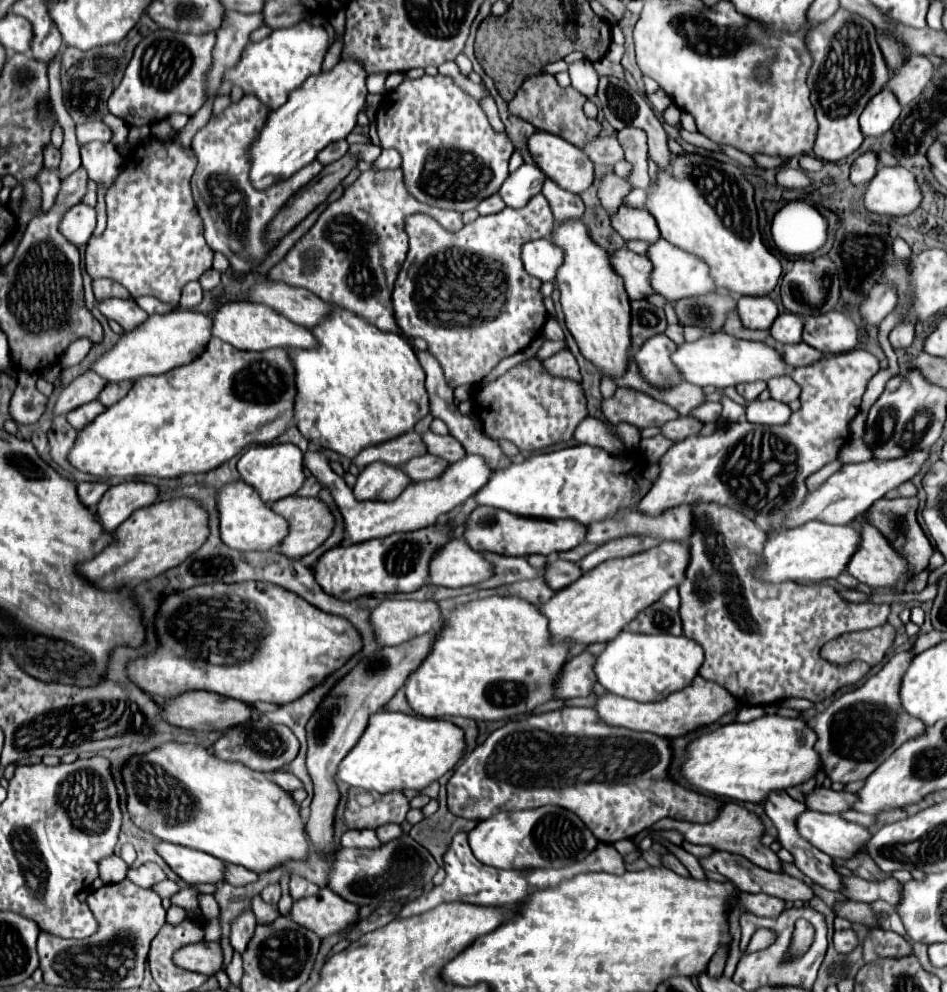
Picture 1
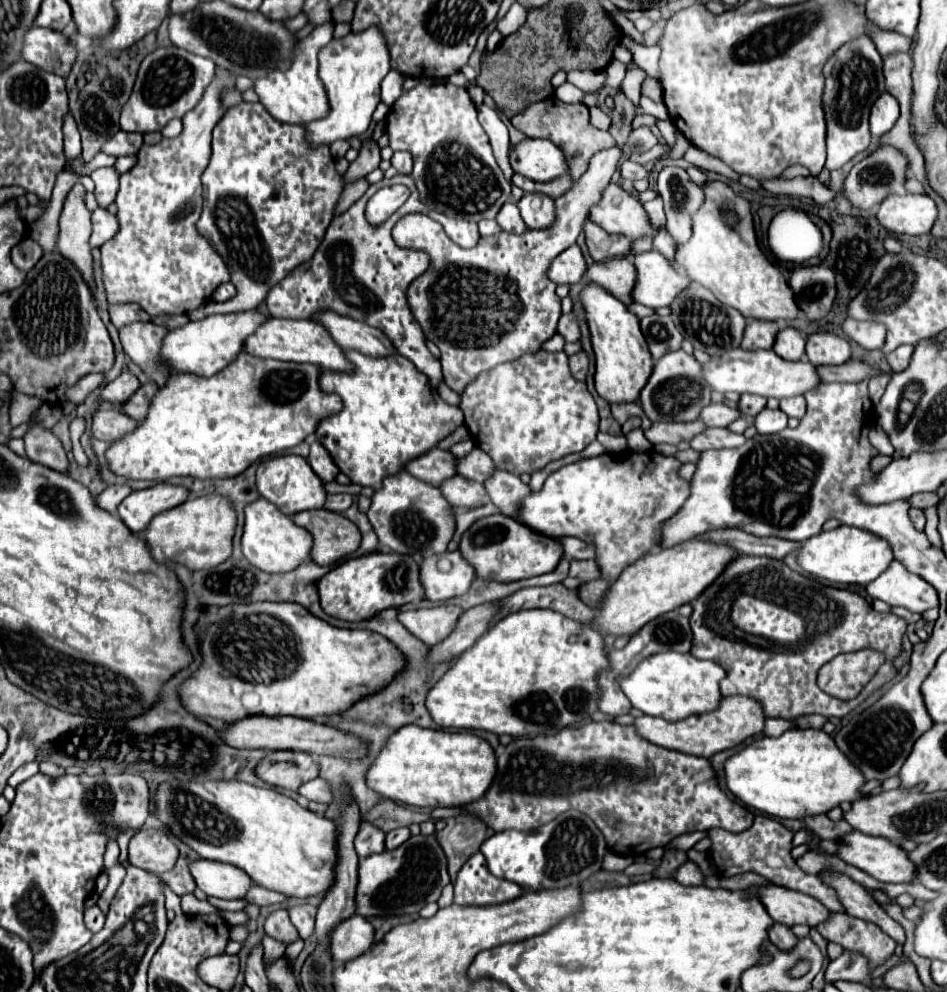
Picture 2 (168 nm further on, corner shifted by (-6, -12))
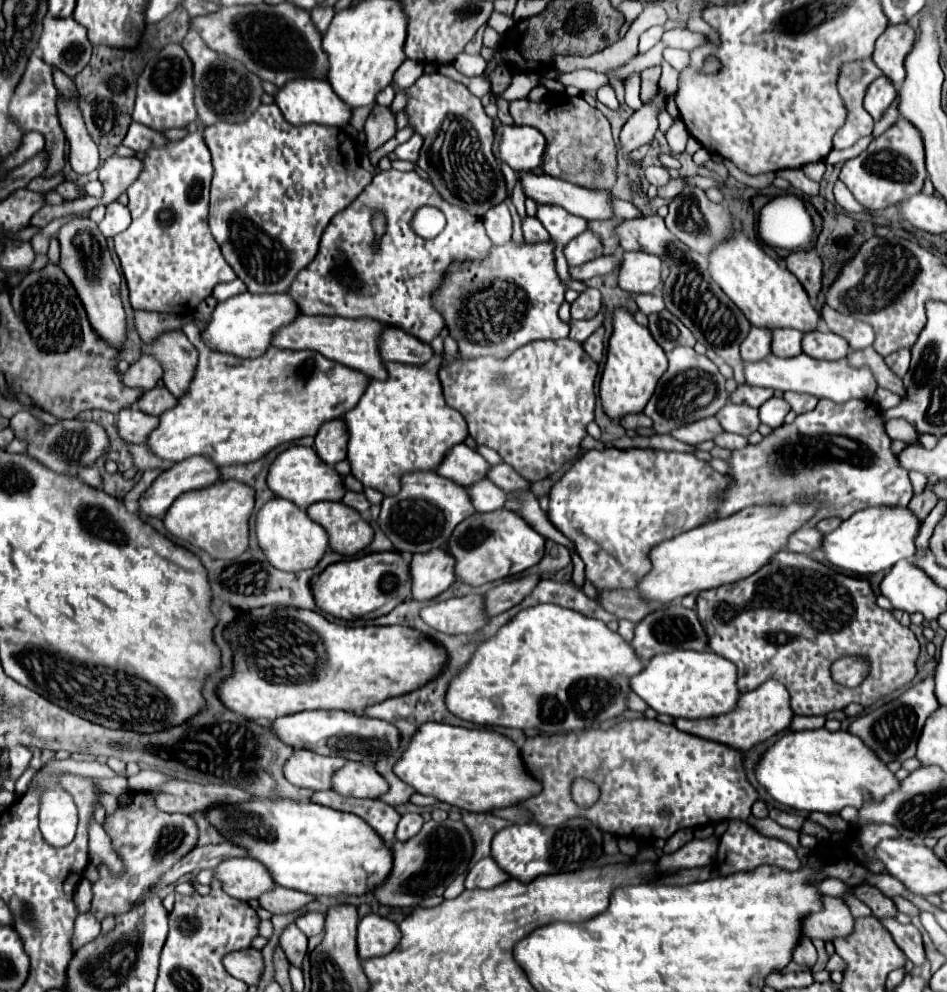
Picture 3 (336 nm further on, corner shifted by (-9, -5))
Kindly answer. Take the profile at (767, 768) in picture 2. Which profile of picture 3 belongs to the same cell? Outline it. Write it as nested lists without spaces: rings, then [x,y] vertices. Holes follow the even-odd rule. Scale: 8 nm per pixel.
[[[826,728],[790,732],[782,736],[762,756],[756,768],[756,778],[780,804],[802,812],[824,814],[840,812],[846,806],[860,810],[860,806],[864,806],[864,790],[870,792],[872,802],[880,802],[880,798],[900,786],[886,762],[880,762],[880,758],[876,758],[876,754],[872,754],[860,738],[846,730],[830,732]]]

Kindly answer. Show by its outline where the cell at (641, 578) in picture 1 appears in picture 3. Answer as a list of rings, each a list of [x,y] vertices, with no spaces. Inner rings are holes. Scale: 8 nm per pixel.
[[[798,502],[792,506],[752,506],[740,510],[740,514],[732,514],[732,518],[720,518],[692,528],[650,552],[652,570],[638,582],[638,592],[646,600],[666,604],[688,594],[738,582],[768,564],[772,554],[784,550],[788,536],[800,530],[812,514],[816,514],[816,506],[800,506]]]

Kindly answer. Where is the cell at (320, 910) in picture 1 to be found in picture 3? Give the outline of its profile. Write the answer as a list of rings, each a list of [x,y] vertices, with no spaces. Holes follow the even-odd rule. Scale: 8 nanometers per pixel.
[[[368,914],[358,922],[358,954],[362,960],[390,954],[400,942],[400,928],[388,918]]]

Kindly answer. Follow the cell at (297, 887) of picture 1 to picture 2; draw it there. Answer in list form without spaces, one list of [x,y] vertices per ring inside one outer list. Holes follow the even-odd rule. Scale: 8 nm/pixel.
[[[295,905],[289,909],[289,917],[291,923],[297,927],[299,935],[303,939],[307,939],[309,935],[313,935],[315,929],[315,915],[317,915],[317,907],[315,905]]]

